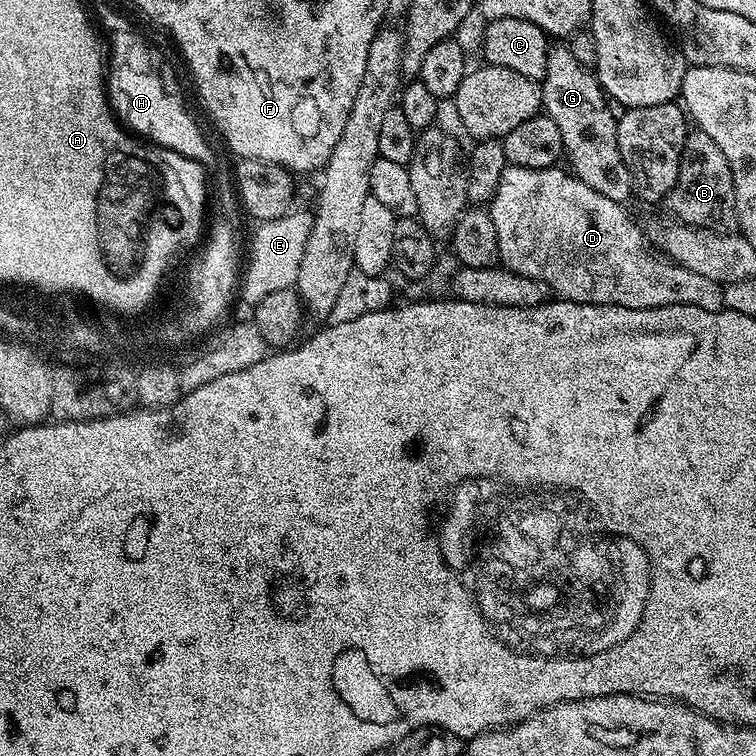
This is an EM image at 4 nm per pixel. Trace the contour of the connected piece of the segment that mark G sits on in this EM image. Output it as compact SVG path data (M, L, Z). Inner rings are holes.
M567 46L553 47L548 53L548 66L542 81L543 85L543 111L558 126L564 143L564 156L572 163L571 171L590 190L598 190L598 194L606 194L606 198L627 201L627 196L633 195L632 175L618 150L618 134L616 133L617 117L612 116L610 101L604 94L600 81L596 79L595 71L586 69L582 62L576 61L574 54L570 54Z

